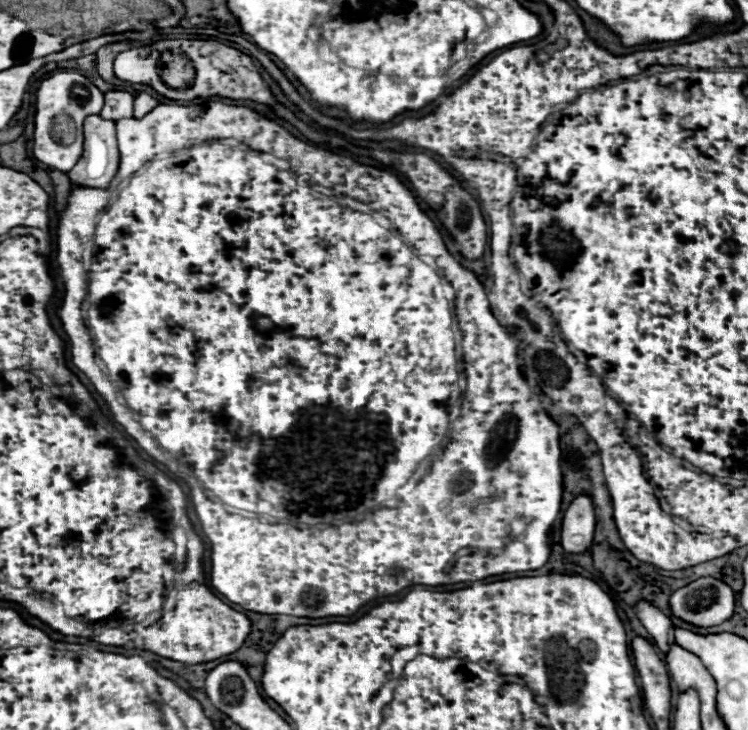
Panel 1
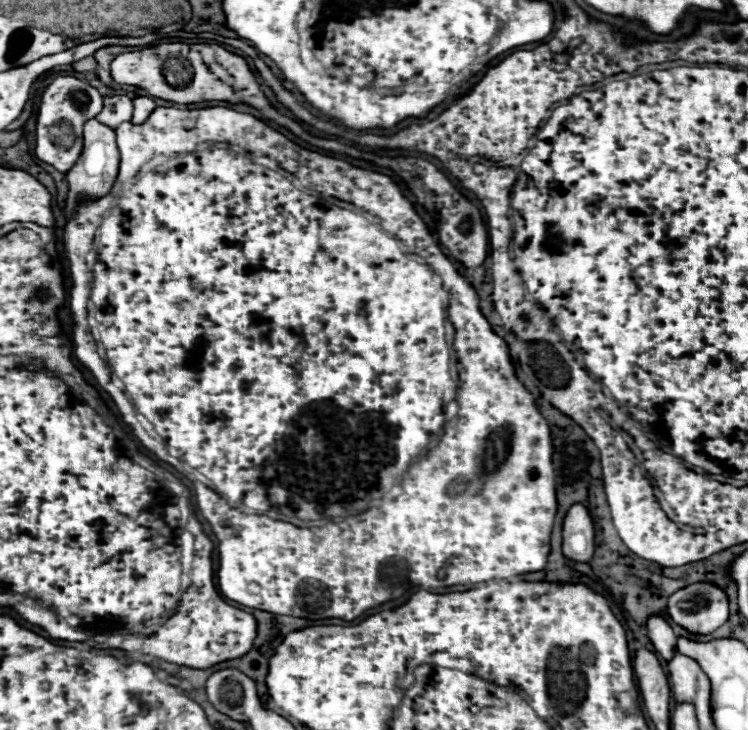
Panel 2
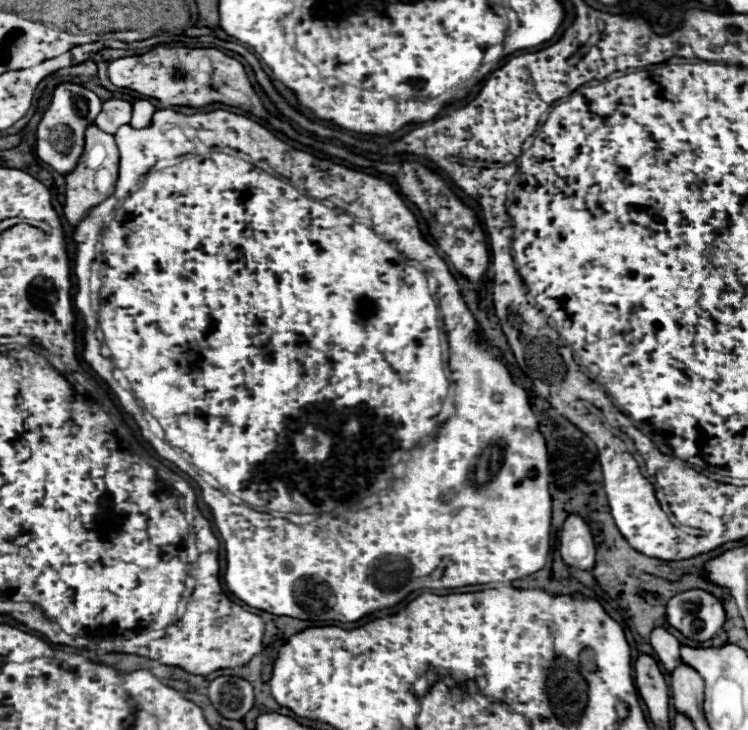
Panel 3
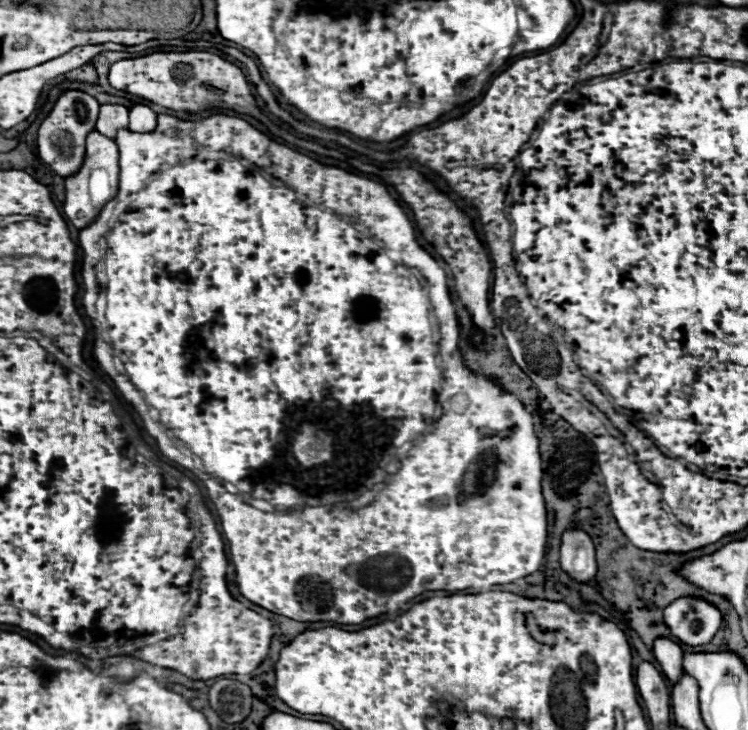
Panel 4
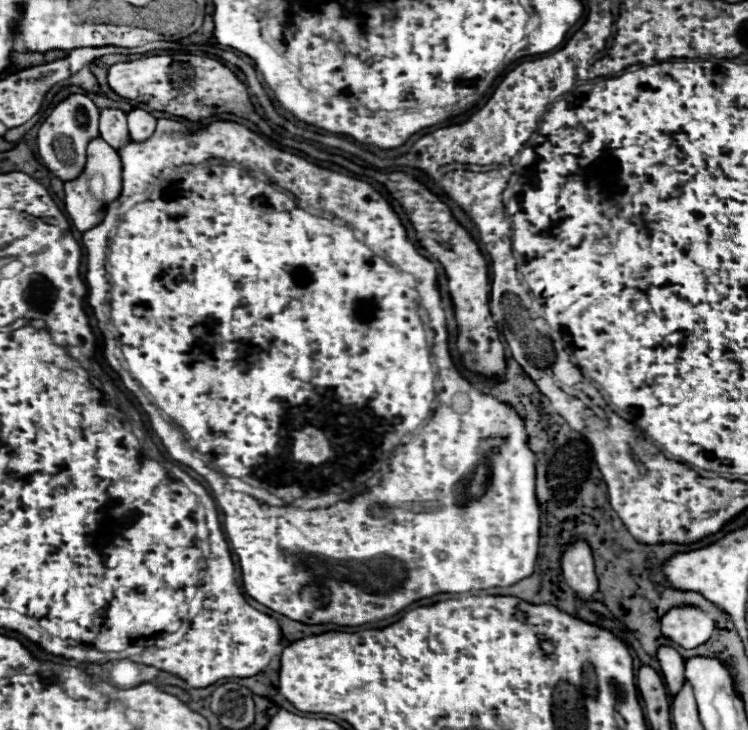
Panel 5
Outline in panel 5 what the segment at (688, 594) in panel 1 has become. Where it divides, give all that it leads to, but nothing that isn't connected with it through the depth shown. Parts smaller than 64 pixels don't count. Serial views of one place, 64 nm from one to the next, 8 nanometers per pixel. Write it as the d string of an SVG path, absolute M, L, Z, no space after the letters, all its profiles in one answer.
M696 606L672 608L662 618L662 634L684 648L696 648L710 640L714 620Z

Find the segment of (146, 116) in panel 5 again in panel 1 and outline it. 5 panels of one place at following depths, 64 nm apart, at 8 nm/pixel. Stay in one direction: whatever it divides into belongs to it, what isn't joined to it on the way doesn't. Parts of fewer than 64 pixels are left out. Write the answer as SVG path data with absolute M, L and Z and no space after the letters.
M140 92L136 98L134 98L134 116L136 118L142 118L144 114L148 114L154 106L158 106L158 100L146 92Z

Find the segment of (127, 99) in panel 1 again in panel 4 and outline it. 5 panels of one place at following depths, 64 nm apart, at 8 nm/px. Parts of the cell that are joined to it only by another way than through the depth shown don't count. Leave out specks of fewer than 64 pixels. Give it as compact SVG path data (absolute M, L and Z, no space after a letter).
M102 104L100 116L96 120L96 130L108 138L116 138L120 128L128 128L130 110L122 104Z

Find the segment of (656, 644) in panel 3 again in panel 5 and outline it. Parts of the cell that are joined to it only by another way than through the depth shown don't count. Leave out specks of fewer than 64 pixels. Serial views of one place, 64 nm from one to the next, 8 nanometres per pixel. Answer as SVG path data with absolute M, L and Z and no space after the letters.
M660 646L656 650L656 658L660 662L660 672L666 684L666 690L670 696L676 696L676 692L684 684L684 660L672 646Z

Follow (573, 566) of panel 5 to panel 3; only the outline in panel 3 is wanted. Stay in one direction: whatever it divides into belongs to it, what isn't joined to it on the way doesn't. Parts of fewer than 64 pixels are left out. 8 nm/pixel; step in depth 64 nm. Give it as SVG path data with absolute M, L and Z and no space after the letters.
M572 512L560 532L560 554L562 560L570 566L592 570L594 566L594 538L592 530L584 522L584 518L578 512Z

